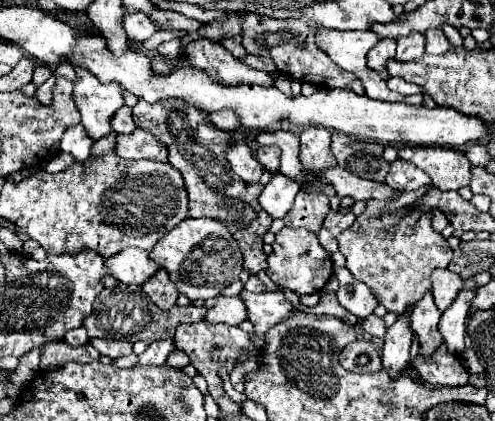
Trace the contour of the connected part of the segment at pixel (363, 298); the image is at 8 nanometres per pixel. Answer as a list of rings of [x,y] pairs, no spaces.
[[[335,268],[335,276],[339,280],[339,290],[337,290],[339,304],[351,314],[355,314],[359,320],[369,316],[379,304],[373,298],[373,292],[363,282],[357,282],[347,268]]]

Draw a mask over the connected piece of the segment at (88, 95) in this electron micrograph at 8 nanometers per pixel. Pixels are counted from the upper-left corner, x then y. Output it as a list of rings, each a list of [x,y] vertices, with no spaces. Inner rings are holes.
[[[75,66],[77,80],[73,88],[73,100],[81,114],[81,124],[89,138],[99,140],[111,132],[109,120],[123,106],[121,86],[117,82],[101,84],[95,74]]]

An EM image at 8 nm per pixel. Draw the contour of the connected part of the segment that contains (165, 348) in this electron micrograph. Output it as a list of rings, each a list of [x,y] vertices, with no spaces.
[[[167,338],[167,340],[161,340],[161,342],[153,342],[149,344],[149,348],[139,356],[139,362],[137,366],[159,366],[159,364],[165,364],[165,360],[169,358],[171,352],[175,352],[177,346],[175,346],[175,340],[173,338]]]

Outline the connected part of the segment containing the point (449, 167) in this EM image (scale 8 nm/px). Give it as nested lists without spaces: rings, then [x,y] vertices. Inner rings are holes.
[[[403,146],[399,156],[429,174],[433,186],[443,192],[459,190],[471,182],[469,160],[459,150],[445,146]]]

